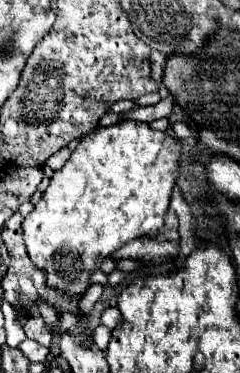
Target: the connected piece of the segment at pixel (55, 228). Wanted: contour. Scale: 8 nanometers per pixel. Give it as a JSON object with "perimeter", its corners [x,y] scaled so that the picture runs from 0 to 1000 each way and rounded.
{"perimeter":[[[554,319],[504,324],[463,340],[413,340],[354,362],[321,399],[296,410],[263,453],[229,458],[171,539],[96,592],[96,630],[121,694],[138,710],[188,721],[196,759],[263,775],[296,791],[354,786],[371,769],[371,737],[404,721],[429,689],[454,689],[521,646],[646,630],[679,603],[688,566],[713,544],[729,480],[754,464],[754,383],[688,351],[638,351],[621,330]]]}

